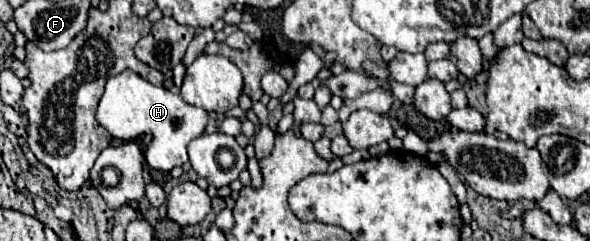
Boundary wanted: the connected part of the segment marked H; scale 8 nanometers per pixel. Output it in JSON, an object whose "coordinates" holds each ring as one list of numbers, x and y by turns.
{"coordinates":[[126,69,106,81,96,119,112,137,122,141,134,141,144,133,152,133,154,139,144,149,148,165,156,171,172,171,174,167,182,167,188,161,186,147,194,137,204,133,208,113,202,107,188,105,180,95,168,91,166,87,156,87,138,73]]}

